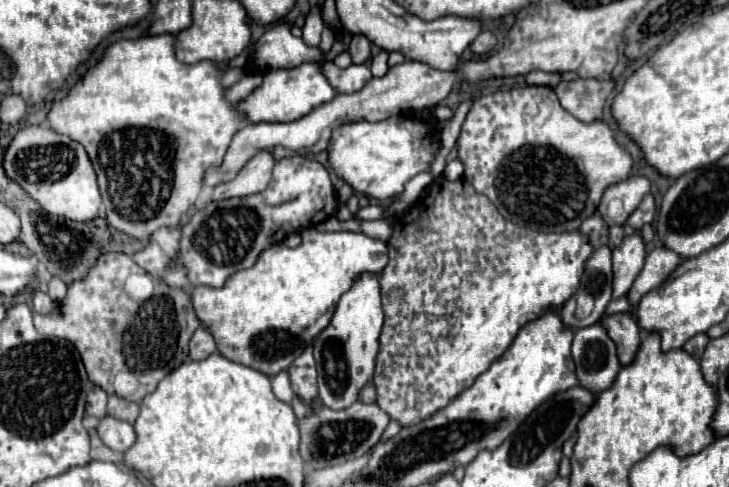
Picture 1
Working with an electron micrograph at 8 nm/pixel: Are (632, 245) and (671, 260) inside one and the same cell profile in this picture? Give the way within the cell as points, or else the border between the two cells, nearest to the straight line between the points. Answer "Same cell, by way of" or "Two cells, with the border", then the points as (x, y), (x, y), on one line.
Two cells, with the border (627, 296), (627, 294), (630, 292), (630, 289), (632, 288), (632, 285), (634, 284), (634, 281), (636, 281), (638, 275), (642, 272), (647, 254)

